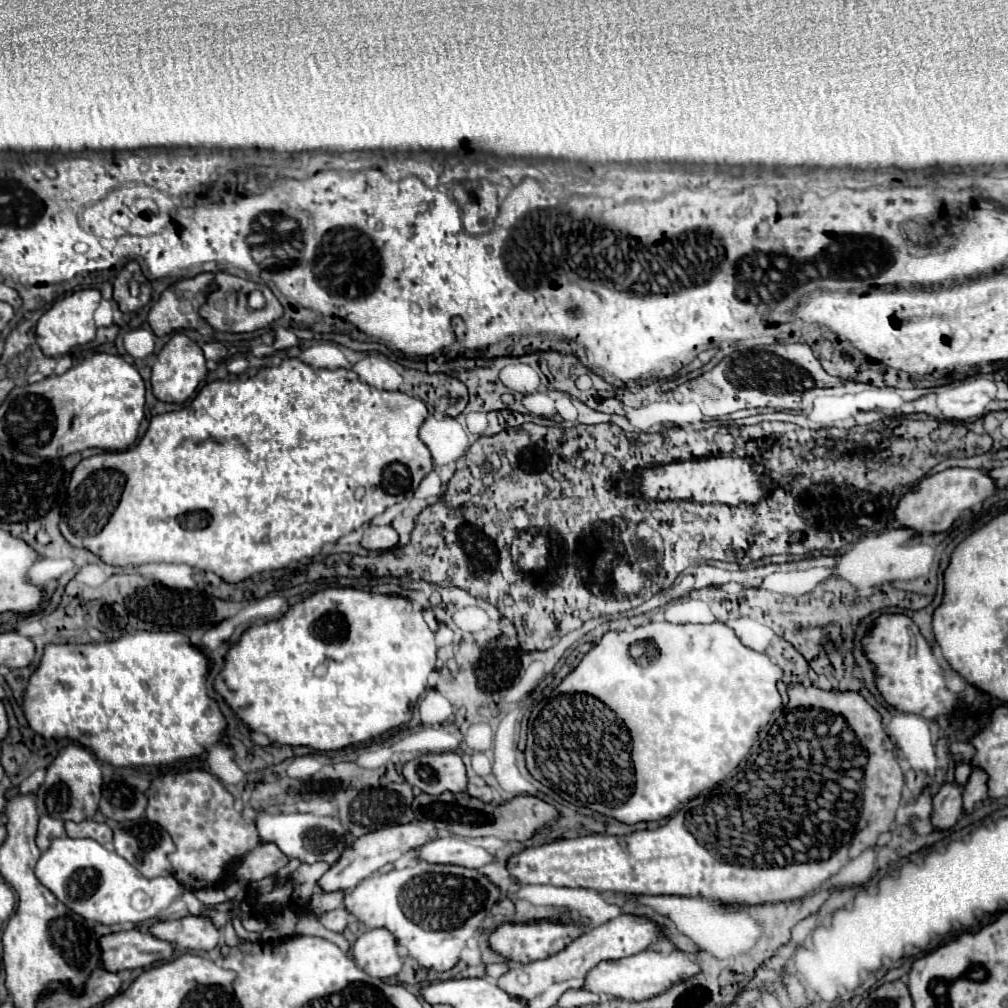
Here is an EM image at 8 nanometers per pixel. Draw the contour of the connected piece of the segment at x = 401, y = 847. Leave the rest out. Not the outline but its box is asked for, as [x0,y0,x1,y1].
[318,822,430,892]

